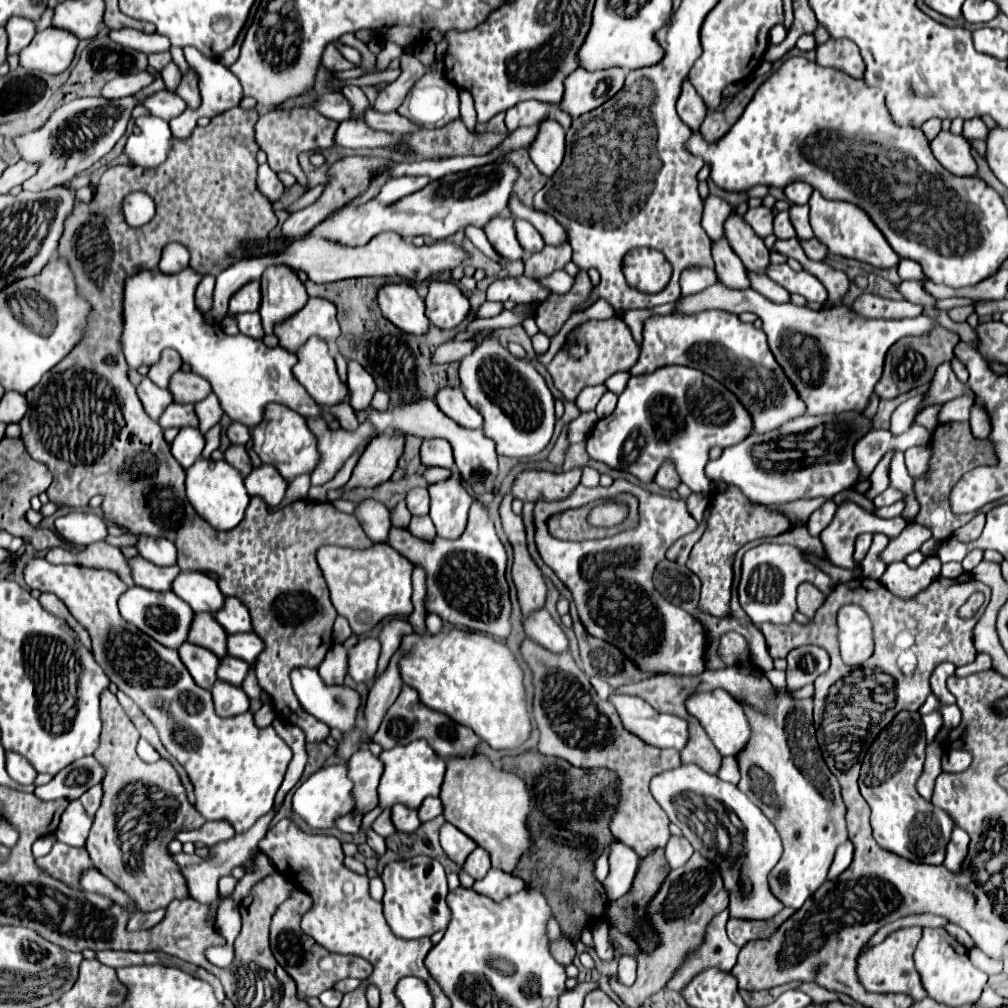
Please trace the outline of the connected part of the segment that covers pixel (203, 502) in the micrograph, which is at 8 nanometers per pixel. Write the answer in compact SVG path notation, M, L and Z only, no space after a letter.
M200 458L194 466L186 470L186 494L196 512L212 524L216 530L232 530L244 518L244 512L250 504L250 496L244 488L242 474L230 466L226 460L204 460Z

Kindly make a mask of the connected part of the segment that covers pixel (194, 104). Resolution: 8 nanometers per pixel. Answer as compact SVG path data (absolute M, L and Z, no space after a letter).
M190 70L188 74L182 76L182 82L176 90L176 94L188 104L188 108L196 110L200 106L200 92L198 92L198 80L196 80L196 74L194 70Z

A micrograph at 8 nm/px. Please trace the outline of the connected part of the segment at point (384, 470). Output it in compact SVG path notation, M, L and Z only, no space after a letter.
M382 434L380 438L372 440L372 444L360 456L348 484L342 486L340 490L328 490L328 494L326 494L328 502L340 500L344 492L348 492L356 486L374 488L374 486L390 480L390 476L394 474L394 470L398 466L402 448L404 448L404 438Z

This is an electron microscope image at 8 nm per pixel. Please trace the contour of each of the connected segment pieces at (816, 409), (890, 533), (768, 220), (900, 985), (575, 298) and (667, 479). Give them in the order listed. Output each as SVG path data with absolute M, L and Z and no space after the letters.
M714 284L700 296L686 296L676 310L694 314L700 310L726 310L732 314L754 312L762 320L768 336L768 346L782 366L784 374L806 404L806 416L824 416L840 412L864 412L876 382L882 378L882 368L888 348L906 336L928 336L938 326L936 318L916 316L900 320L864 318L846 306L828 310L798 308L794 304L776 304L756 290L728 290L724 284Z
M844 502L838 506L838 512L830 522L830 526L822 530L820 540L832 564L842 568L856 568L858 562L852 560L852 550L858 534L872 532L872 534L886 534L888 538L896 538L900 536L904 526L906 522L902 518L884 520L866 512L858 504Z
M758 206L758 208L750 208L744 216L744 222L748 226L752 226L752 230L760 236L760 238L766 238L772 234L772 210L764 208L764 206Z
M902 928L894 934L890 934L882 944L872 946L870 952L860 954L858 958L858 978L866 986L866 990L872 992L902 992L910 994L916 1002L926 996L926 990L920 982L920 974L914 966L914 950L922 938L922 928Z
M580 272L576 276L576 284L568 294L550 294L548 300L540 302L536 308L536 324L540 332L554 338L564 322L578 312L578 306L582 302L588 302L588 294L592 294L592 282L586 272Z
M666 462L666 464L660 468L660 472L656 474L654 482L656 482L660 488L664 488L664 490L672 490L672 470L674 470L674 466L672 466L670 462Z

